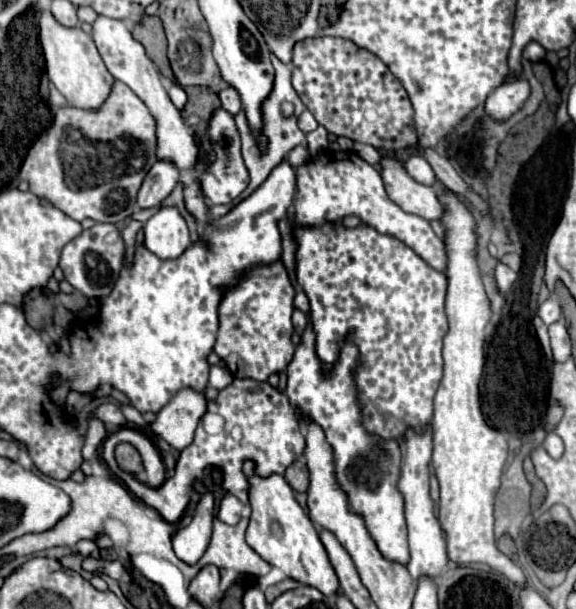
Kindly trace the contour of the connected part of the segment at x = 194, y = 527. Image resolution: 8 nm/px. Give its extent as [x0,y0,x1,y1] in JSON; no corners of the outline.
[172,493,214,565]

